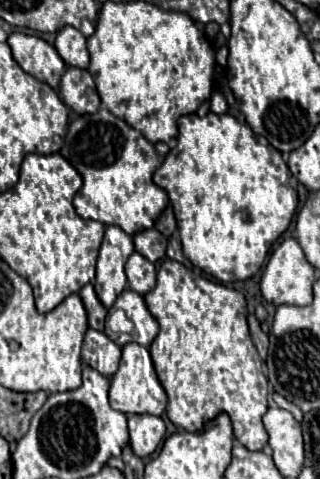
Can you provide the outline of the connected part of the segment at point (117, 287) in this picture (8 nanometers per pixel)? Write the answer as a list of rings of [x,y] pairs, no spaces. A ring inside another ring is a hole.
[[[108,226],[96,264],[94,290],[106,308],[112,308],[116,298],[126,290],[124,266],[134,252],[132,236],[118,226]]]

